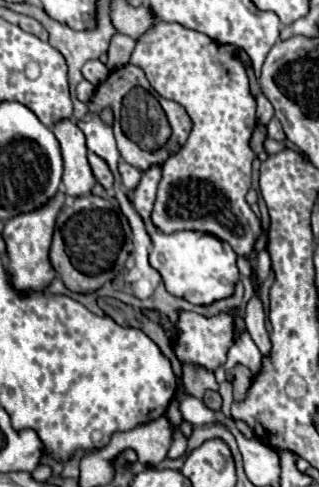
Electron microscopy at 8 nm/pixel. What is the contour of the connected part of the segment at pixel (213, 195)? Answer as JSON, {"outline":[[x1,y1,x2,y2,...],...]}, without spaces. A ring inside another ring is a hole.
{"outline":[[157,22,153,24,139,40,137,46,131,54,131,64,141,66,147,80,151,82,151,86,167,100,173,100,177,104,181,104,193,122,193,128,189,132,187,142,179,148,179,152,171,154,161,170,163,170,163,178,159,182,159,190,157,190,157,198,155,198,155,206,153,206,153,214,151,220,153,224,161,230,161,232,177,232,177,230,201,230,201,232,209,232,221,240,225,240,237,256,243,256,251,262,253,266,253,274,251,274,251,282,255,286,255,292,251,296,251,300,245,306,245,324,247,330,253,338,253,342,257,344,259,352,263,356,271,354,271,340,269,340,269,332,265,328,265,310,263,310,263,302,259,298,259,286,257,286,257,250,255,250,255,242,261,236,261,220,253,214,251,206,247,204,245,196,251,188,251,162,255,158,255,152,249,146,253,128,257,124,255,120,255,98,251,96,249,90,249,78,247,78,247,70,245,64,239,58,239,48,231,46,231,44,217,44,215,40,211,40,209,36,189,30,181,24,169,24,169,22],[229,120,235,120,237,124,237,132,233,134,233,128,227,128,225,124]]}

